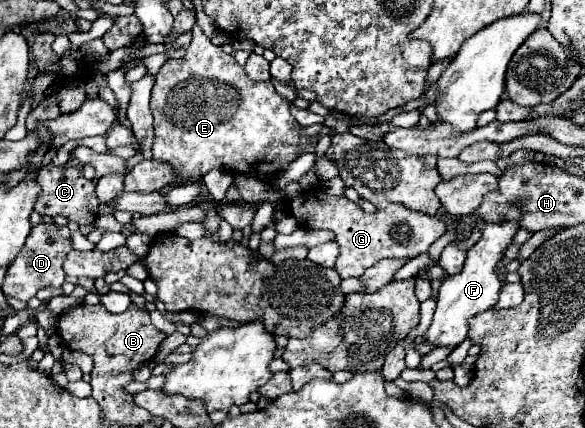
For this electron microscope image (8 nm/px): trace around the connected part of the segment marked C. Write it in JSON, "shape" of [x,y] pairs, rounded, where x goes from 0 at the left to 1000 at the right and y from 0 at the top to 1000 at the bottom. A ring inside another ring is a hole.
{"shape":[[[82,383],[68,397],[62,425],[72,439],[72,449],[68,449],[68,458],[62,463],[62,477],[58,477],[58,491],[65,500],[82,500],[82,505],[109,500],[116,514],[126,514],[133,523],[161,523],[161,514],[168,509],[168,477],[171,472],[164,467],[157,421],[147,421],[140,411],[140,388]]]}

